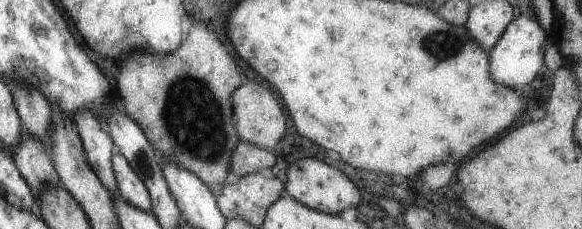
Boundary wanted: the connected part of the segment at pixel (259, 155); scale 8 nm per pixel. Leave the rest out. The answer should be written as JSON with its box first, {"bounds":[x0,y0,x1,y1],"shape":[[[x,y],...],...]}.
{"bounds":[228,140,275,178],"shape":[[[239,140],[230,155],[228,169],[231,174],[241,178],[244,175],[268,172],[274,164],[275,156],[271,150]]]}

